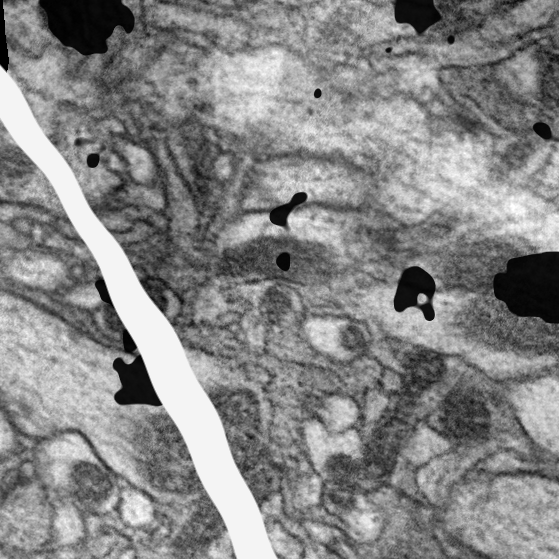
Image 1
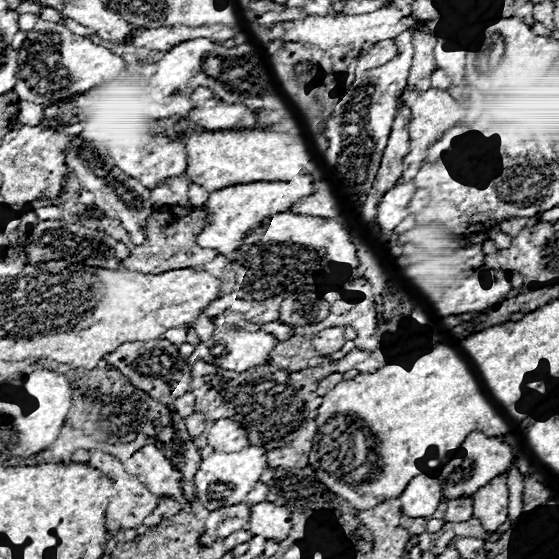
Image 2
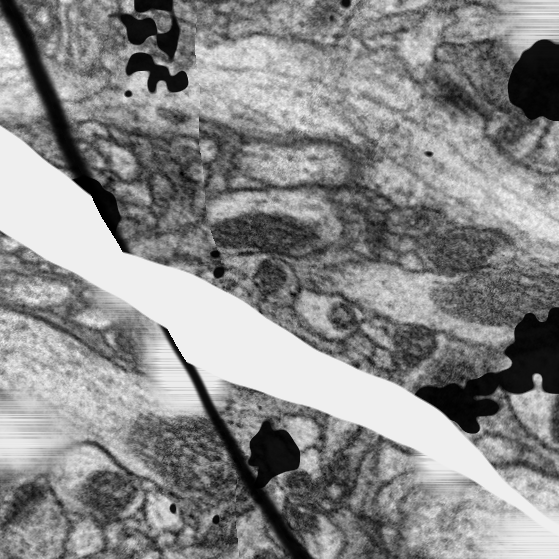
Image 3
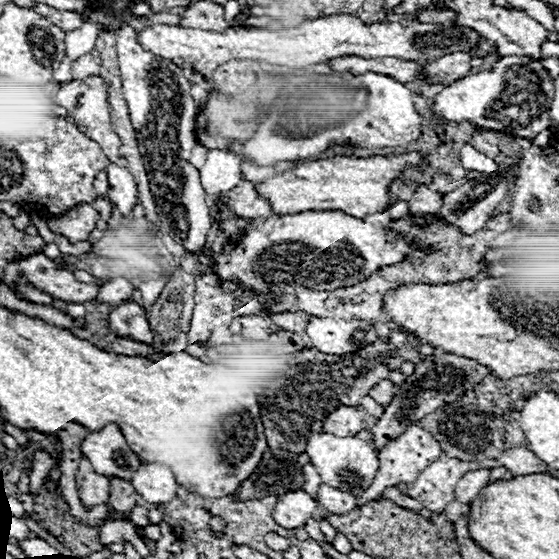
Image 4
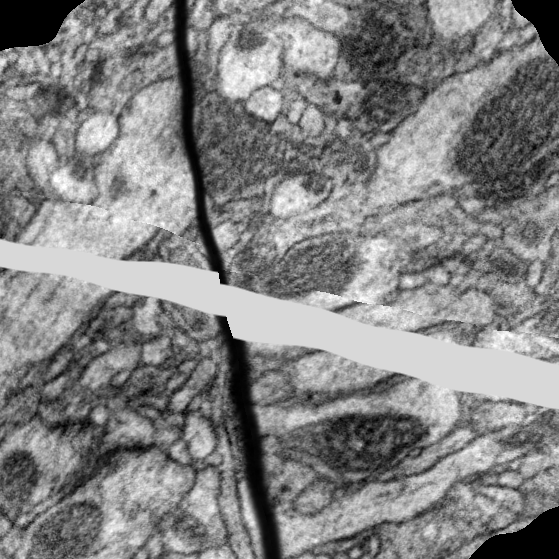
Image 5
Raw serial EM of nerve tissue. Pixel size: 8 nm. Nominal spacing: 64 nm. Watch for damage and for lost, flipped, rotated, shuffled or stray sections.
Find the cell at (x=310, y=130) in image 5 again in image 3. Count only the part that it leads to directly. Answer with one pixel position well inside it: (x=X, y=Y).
(x=382, y=358)

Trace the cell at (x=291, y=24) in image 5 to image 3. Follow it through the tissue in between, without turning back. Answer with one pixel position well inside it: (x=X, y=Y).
(x=393, y=462)

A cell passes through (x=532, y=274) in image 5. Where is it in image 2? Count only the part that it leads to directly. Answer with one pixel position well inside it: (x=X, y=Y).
(x=252, y=74)

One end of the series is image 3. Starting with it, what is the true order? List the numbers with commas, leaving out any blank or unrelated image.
3, 1, 2, 4, 5

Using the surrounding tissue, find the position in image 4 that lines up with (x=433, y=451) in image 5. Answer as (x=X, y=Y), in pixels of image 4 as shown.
(x=363, y=69)

